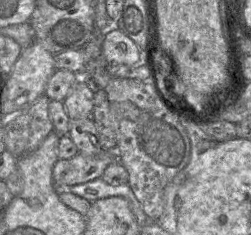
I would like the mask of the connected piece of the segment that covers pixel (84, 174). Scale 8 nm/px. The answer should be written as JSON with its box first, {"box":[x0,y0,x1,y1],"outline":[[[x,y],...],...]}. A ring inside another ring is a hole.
{"box":[53,150,115,188],"outline":[[[103,150],[95,156],[77,153],[70,159],[58,159],[53,166],[53,182],[58,188],[86,183],[100,178],[113,161],[115,153]]]}

